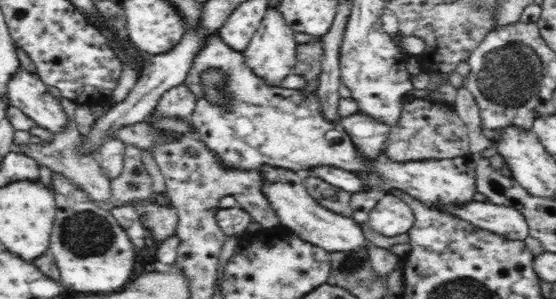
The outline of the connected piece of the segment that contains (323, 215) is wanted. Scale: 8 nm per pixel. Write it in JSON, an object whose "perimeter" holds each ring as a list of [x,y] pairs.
{"perimeter":[[[263,164],[259,169],[262,175],[261,191],[273,211],[279,218],[279,228],[292,232],[298,238],[315,244],[317,247],[331,252],[356,251],[366,247],[367,239],[362,227],[352,218],[332,212],[318,204],[316,199],[304,187],[304,175],[288,169]]]}

